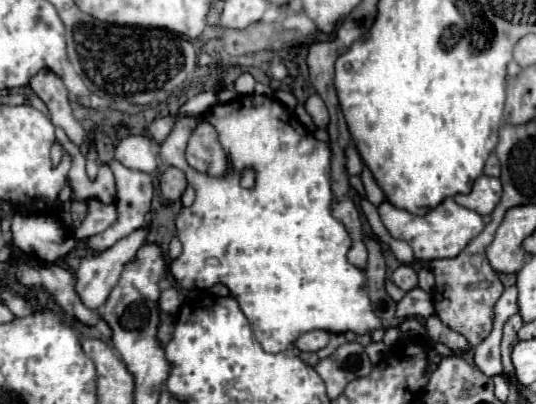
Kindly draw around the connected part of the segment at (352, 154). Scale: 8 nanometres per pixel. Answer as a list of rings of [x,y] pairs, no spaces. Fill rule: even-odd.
[[[349,147],[347,149],[347,171],[349,171],[349,175],[359,175],[361,169],[363,169],[363,161],[361,161],[357,149]]]

